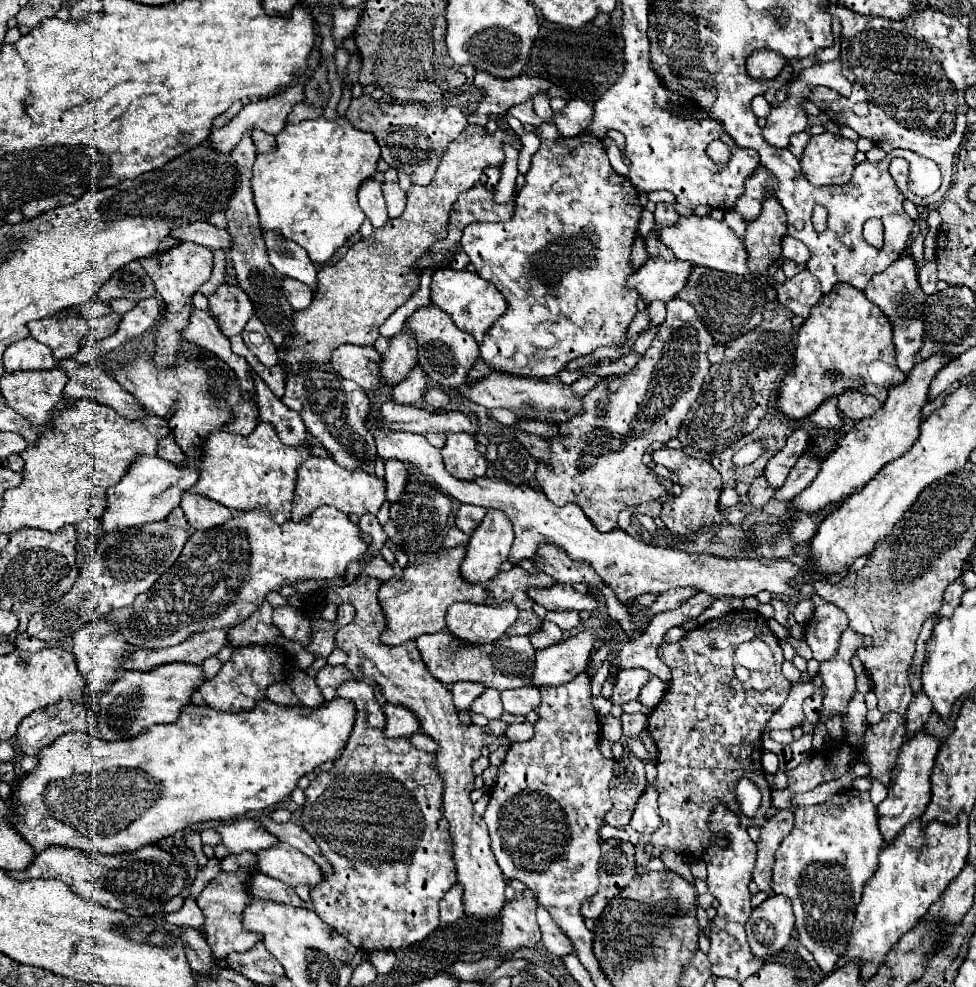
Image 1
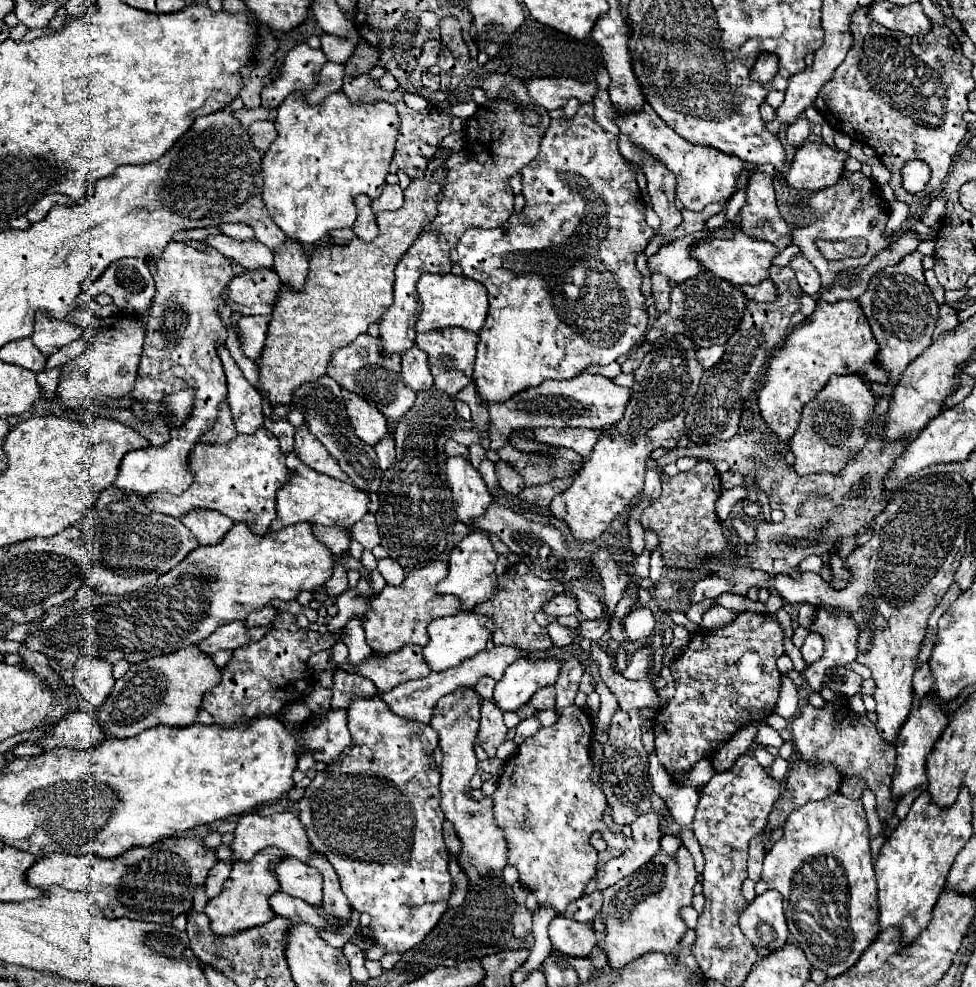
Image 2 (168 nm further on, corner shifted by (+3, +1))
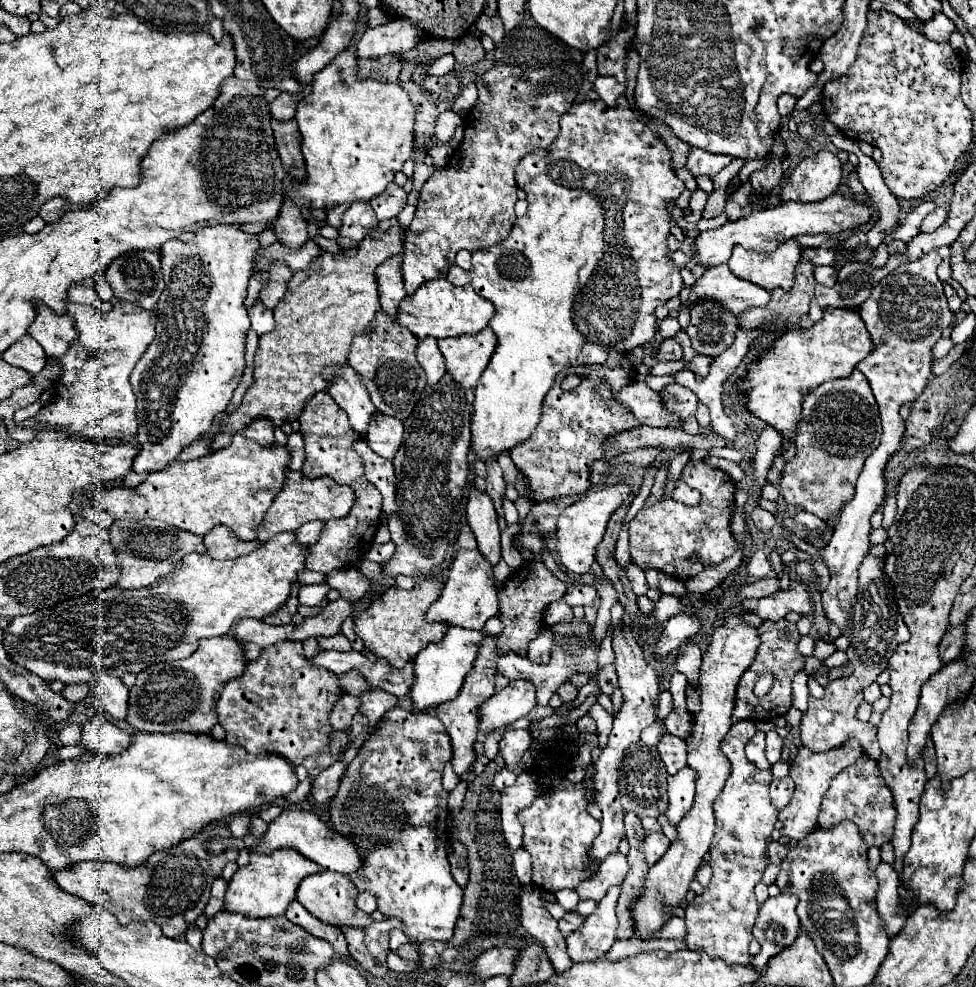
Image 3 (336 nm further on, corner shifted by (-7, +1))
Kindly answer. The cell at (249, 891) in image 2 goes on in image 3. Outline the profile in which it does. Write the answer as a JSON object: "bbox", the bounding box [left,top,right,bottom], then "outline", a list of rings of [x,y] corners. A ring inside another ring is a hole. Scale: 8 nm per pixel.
{"bbox":[225,848,323,918],"outline":[[[281,848],[271,854],[251,852],[251,862],[243,868],[239,868],[229,882],[229,890],[225,894],[225,910],[229,912],[241,912],[249,918],[267,918],[267,916],[279,916],[285,912],[287,904],[295,900],[295,892],[299,882],[309,876],[323,872],[319,870],[319,864],[311,862],[303,854],[299,854],[293,848]]]}

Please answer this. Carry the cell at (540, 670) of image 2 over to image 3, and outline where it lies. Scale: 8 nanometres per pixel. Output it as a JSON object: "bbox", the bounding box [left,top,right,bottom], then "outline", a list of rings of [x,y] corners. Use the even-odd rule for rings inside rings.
{"bbox":[477,680,535,734],"outline":[[[511,680],[501,692],[495,692],[477,710],[479,734],[503,728],[517,718],[523,718],[535,706],[535,686],[529,680]]]}

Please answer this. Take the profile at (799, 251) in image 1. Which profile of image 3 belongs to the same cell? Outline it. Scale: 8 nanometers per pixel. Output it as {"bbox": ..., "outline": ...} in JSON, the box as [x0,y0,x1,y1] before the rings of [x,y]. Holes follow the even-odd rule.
{"bbox":[815,266,837,288],"outline":[[[817,266],[815,268],[815,280],[821,286],[831,288],[831,284],[835,284],[835,280],[837,280],[837,268],[835,266]]]}

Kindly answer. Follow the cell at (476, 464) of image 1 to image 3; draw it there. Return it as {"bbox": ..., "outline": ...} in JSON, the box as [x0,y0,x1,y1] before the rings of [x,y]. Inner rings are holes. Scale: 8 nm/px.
{"bbox":[467,488,501,566],"outline":[[[471,488],[467,502],[467,522],[475,534],[479,552],[489,564],[495,566],[501,560],[501,530],[497,526],[497,514],[487,492]]]}

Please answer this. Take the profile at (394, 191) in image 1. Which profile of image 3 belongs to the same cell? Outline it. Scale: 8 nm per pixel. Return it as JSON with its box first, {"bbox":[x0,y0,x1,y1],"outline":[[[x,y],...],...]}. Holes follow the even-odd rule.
{"bbox":[369,182,407,220],"outline":[[[391,182],[383,194],[375,196],[375,200],[369,200],[371,208],[375,210],[379,220],[387,220],[387,218],[395,218],[407,204],[407,192],[397,186],[395,182]]]}

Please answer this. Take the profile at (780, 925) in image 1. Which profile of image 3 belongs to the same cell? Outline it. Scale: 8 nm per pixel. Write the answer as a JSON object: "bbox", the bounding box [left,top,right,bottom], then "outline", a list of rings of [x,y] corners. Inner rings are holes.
{"bbox":[753,894,801,968],"outline":[[[779,894],[759,908],[759,916],[753,926],[753,936],[761,944],[761,952],[753,958],[757,968],[763,968],[769,958],[795,942],[801,926],[799,916],[795,914],[797,902],[795,894]]]}

